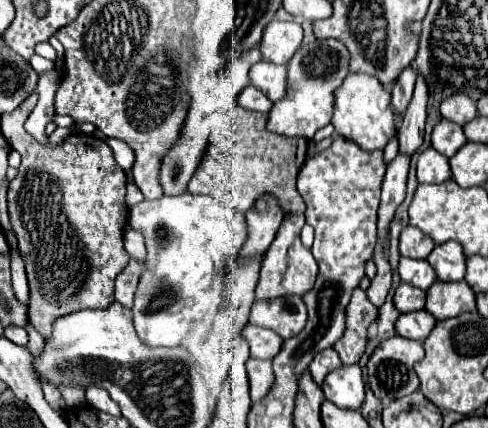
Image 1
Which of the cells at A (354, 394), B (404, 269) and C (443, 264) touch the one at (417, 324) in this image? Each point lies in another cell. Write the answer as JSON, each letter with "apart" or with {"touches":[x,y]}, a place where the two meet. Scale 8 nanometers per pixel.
{"A":"apart","B":"apart","C":"apart"}

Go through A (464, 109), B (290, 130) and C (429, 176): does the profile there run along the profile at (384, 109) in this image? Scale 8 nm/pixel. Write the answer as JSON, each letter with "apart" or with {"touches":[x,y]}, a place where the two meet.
{"A":"apart","B":{"touches":[332,97]},"C":"apart"}

